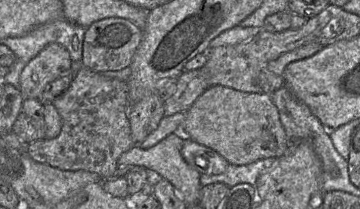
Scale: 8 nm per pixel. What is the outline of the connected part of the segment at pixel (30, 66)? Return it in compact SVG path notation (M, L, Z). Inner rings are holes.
M50 43L24 66L19 90L24 99L38 98L49 82L71 71L72 60L67 48Z

